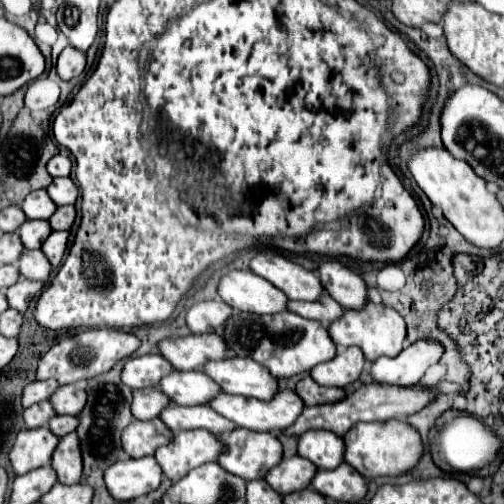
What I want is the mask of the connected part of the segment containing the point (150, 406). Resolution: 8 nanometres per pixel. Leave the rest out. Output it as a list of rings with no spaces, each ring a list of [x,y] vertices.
[[[157,387],[153,389],[137,389],[133,391],[133,403],[131,403],[131,411],[133,417],[139,421],[147,421],[147,419],[155,419],[159,417],[159,413],[163,411],[163,407],[167,407],[171,401],[167,399],[167,395],[163,395],[163,391],[159,391]]]

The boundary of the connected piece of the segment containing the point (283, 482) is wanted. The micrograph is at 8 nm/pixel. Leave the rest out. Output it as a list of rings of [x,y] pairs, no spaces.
[[[295,455],[295,457],[287,457],[283,459],[275,469],[271,469],[265,477],[265,481],[281,495],[289,495],[291,491],[301,491],[307,489],[311,485],[311,479],[315,477],[317,467]]]

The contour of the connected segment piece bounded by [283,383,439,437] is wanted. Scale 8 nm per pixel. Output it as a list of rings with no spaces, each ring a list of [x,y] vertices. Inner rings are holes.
[[[381,383],[363,385],[361,389],[357,389],[355,393],[347,395],[339,403],[305,407],[305,411],[301,413],[301,417],[289,429],[285,429],[283,433],[289,435],[289,437],[299,437],[299,435],[303,435],[303,431],[325,429],[325,431],[331,431],[331,433],[343,437],[355,423],[361,423],[361,421],[389,421],[389,419],[413,415],[413,413],[425,409],[437,395],[439,395],[437,389],[429,389],[429,387],[423,387],[423,385],[411,385],[411,387],[381,385]]]

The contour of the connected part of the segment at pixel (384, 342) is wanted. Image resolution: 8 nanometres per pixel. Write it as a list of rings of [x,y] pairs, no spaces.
[[[367,303],[365,309],[361,311],[345,311],[345,315],[329,325],[329,335],[337,347],[351,347],[357,345],[363,349],[363,355],[369,363],[373,363],[379,357],[395,357],[403,349],[403,339],[405,339],[405,321],[401,315],[385,305],[375,305]]]

